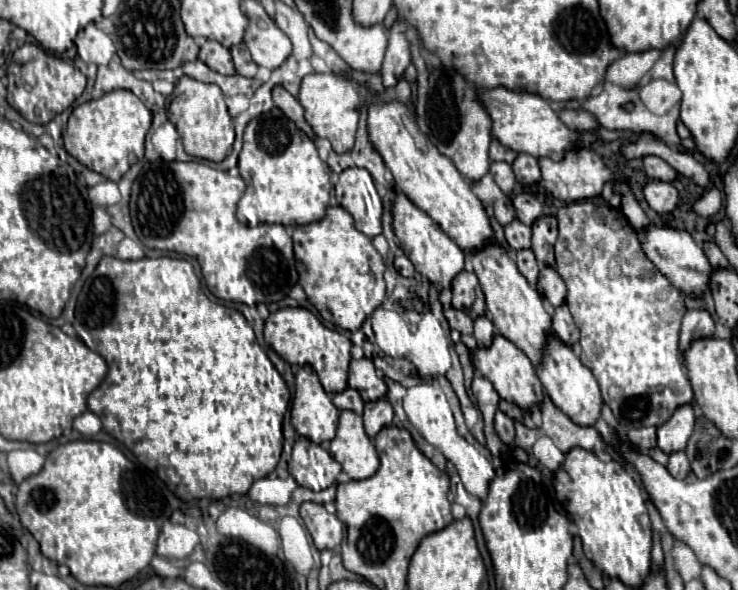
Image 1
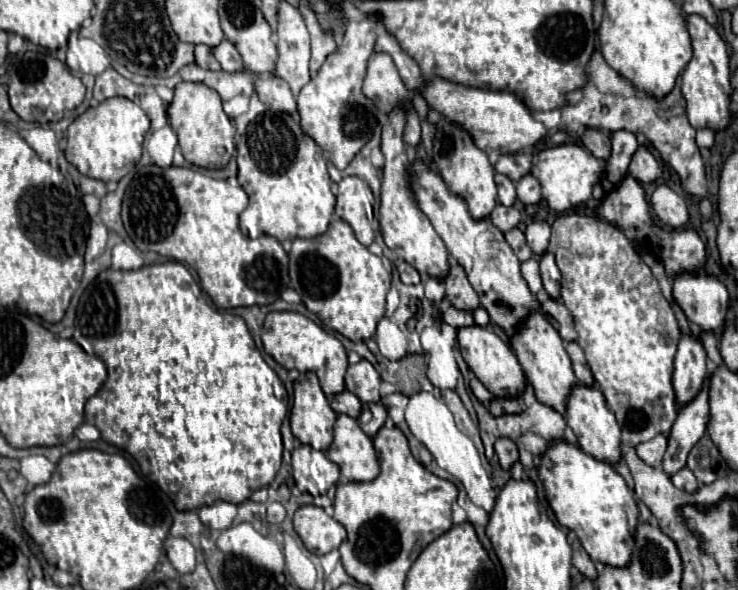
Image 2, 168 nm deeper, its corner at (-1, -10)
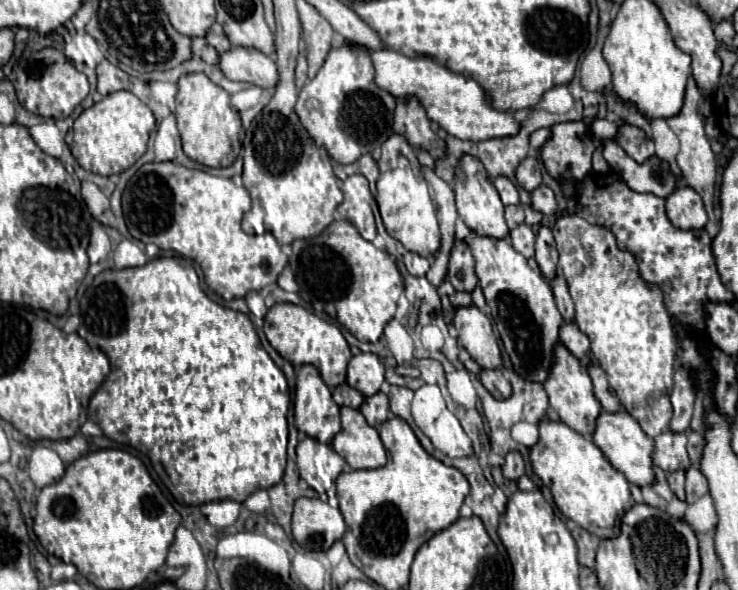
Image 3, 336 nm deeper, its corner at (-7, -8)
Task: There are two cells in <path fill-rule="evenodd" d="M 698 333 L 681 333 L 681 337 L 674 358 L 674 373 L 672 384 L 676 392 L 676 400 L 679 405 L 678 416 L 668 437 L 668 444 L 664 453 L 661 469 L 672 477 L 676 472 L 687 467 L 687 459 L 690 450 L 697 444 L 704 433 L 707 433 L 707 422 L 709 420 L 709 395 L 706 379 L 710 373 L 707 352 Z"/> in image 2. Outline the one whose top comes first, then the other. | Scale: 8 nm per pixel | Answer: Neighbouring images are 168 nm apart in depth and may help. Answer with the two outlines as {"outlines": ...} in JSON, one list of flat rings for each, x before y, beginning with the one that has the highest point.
{"outlines":[[[681,333,672,375,679,407,696,397,710,373,711,366,702,343,698,333]],[[705,384,690,403,679,407,676,421,667,435,668,444,660,468,668,477,687,467,688,454,707,433,708,420,709,395]]]}

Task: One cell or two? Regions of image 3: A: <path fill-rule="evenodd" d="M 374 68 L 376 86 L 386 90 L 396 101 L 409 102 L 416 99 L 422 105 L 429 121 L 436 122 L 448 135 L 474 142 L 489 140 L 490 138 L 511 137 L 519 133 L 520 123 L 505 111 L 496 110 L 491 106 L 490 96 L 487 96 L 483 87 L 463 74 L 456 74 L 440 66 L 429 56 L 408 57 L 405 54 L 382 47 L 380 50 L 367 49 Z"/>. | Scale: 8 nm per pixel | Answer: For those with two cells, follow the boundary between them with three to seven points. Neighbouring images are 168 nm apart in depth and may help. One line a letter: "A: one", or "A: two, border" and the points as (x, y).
A: one

